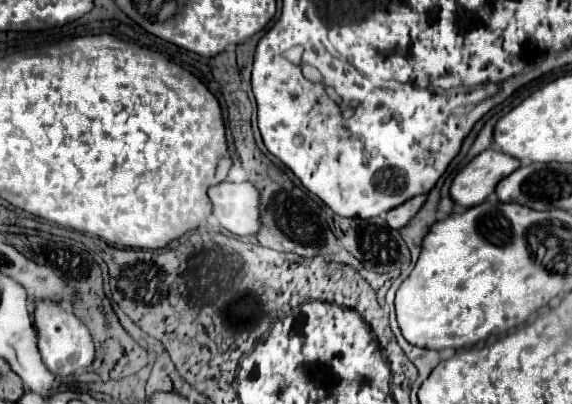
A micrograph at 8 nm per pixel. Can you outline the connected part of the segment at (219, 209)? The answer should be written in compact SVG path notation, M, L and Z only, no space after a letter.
M221 182L209 188L213 216L235 236L255 236L259 232L259 190L251 182Z

